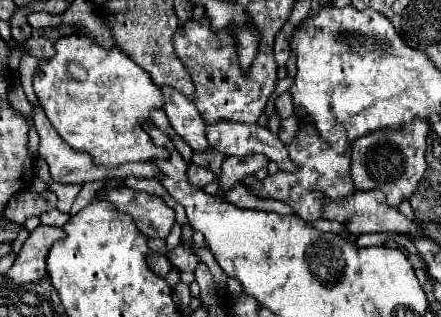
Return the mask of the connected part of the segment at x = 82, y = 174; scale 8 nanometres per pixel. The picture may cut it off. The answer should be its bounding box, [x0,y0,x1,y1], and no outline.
[34,108,162,184]

